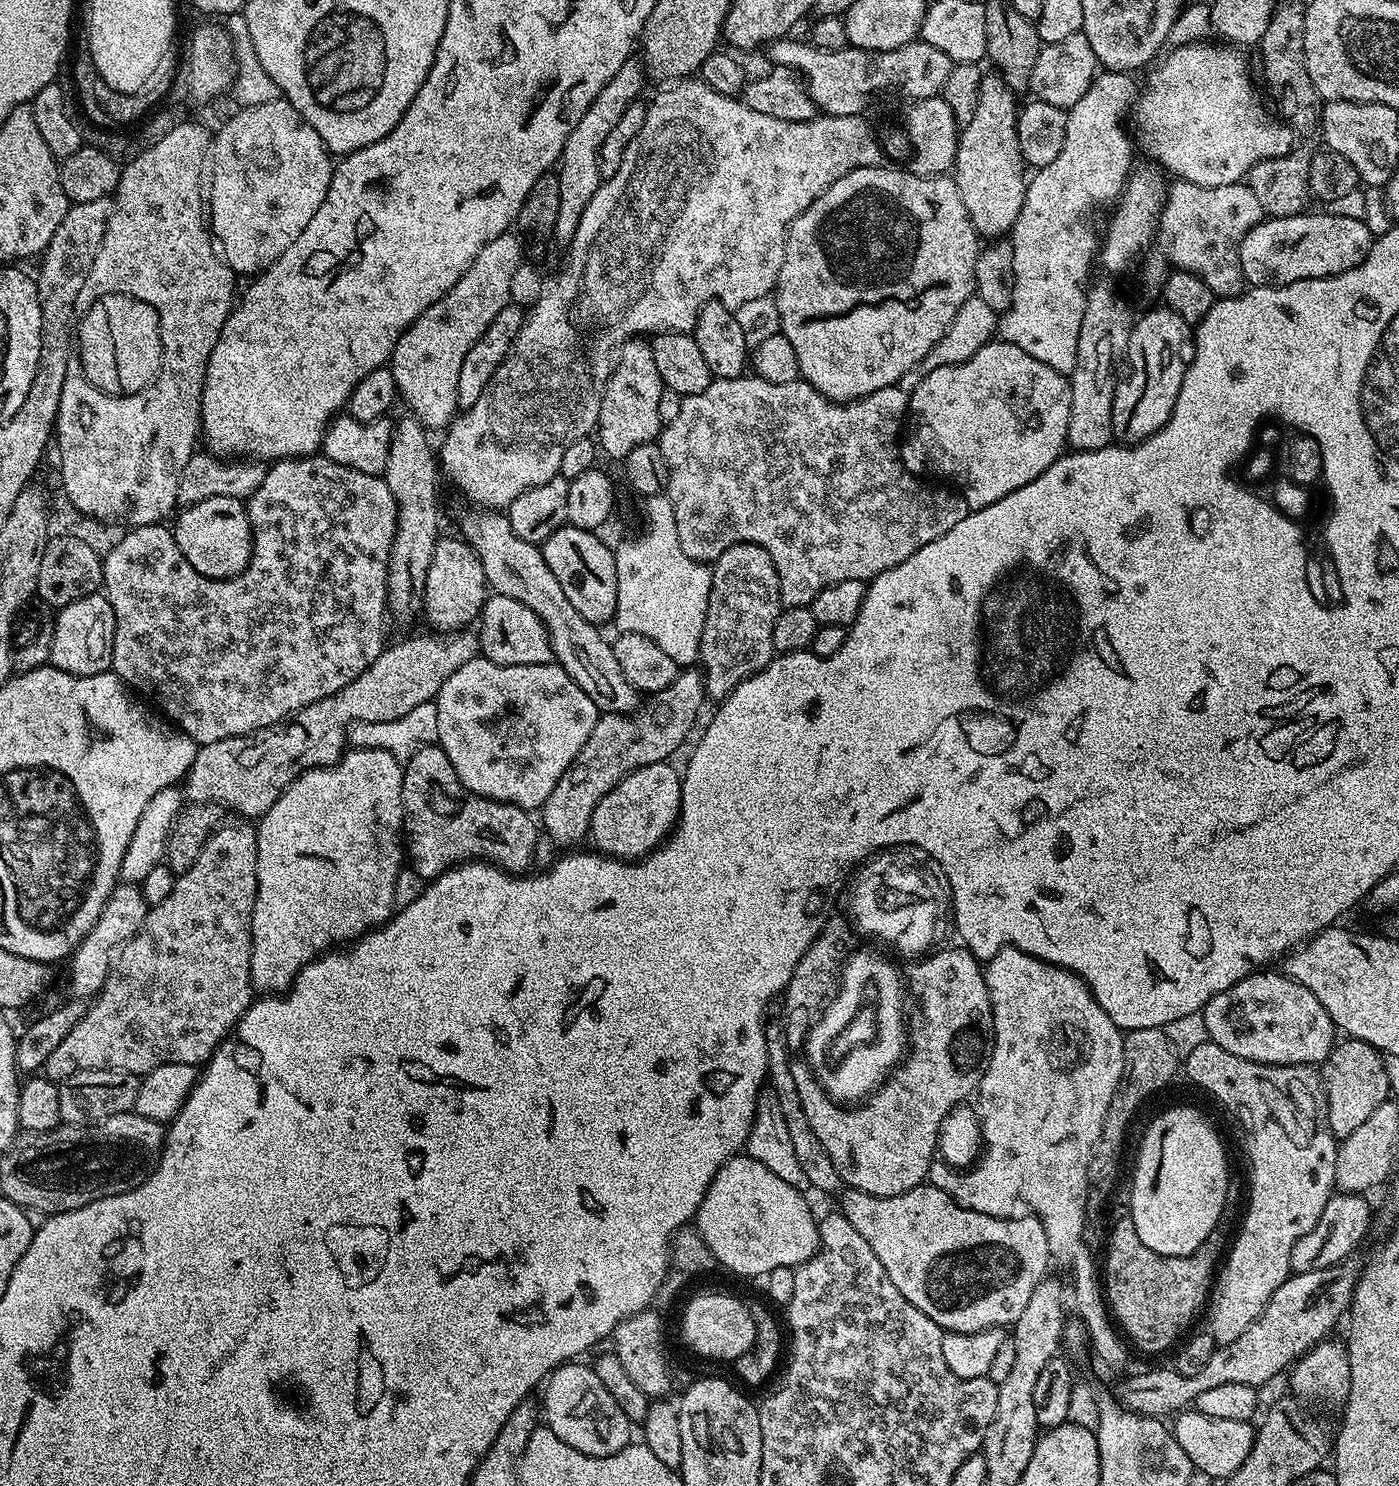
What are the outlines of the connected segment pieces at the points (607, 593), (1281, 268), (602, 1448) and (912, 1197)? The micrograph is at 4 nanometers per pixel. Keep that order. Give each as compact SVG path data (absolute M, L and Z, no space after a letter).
M567 523L544 540L542 551L546 566L554 570L554 578L558 578L571 605L582 614L582 618L586 618L586 622L604 626L607 620L609 623L616 615L618 570L615 551L607 548L598 537L596 532L587 532Z
M1305 211L1298 216L1274 216L1265 218L1256 224L1242 238L1240 243L1240 265L1245 281L1252 286L1275 286L1302 282L1314 278L1337 276L1354 266L1358 266L1368 256L1374 243L1374 232L1367 228L1365 221L1360 218L1338 217L1328 212Z
M569 1362L561 1364L555 1368L552 1375L547 1377L543 1385L544 1408L542 1404L542 1416L546 1419L546 1426L566 1446L574 1446L587 1456L613 1456L621 1452L633 1439L632 1431L634 1425L632 1421L622 1414L618 1402L614 1402L614 1397L610 1395L610 1390L602 1386L595 1367L588 1368L581 1362Z
M927 1182L919 1184L917 1188L906 1190L897 1196L871 1196L865 1192L848 1190L840 1198L839 1211L854 1226L854 1230L858 1230L858 1234L862 1234L862 1238L866 1238L866 1243L870 1246L870 1250L874 1250L874 1254L878 1254L878 1262L882 1262L890 1282L894 1282L894 1286L898 1286L900 1293L918 1310L922 1310L922 1314L926 1314L926 1318L930 1318L938 1327L943 1328L945 1333L981 1332L987 1328L1007 1329L1015 1324L1018 1318L1022 1318L1022 1310L1026 1310L1026 1302L1030 1302L1030 1294L1034 1294L1034 1286L1038 1286L1041 1280L1049 1275L1048 1259L1050 1259L1050 1253L1046 1230L1042 1226L1040 1217L1035 1214L1024 1214L1028 1216L1017 1215L1015 1218L982 1214L978 1210L965 1208L949 1192L935 1188L935 1186Z

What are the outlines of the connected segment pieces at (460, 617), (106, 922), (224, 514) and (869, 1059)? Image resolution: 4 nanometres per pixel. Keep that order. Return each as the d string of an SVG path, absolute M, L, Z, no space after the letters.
M437 539L430 570L426 570L422 616L436 627L433 629L437 633L451 634L467 629L479 621L490 589L482 570L482 562L478 560L478 554L468 545L467 540L444 539Z
M127 882L117 883L116 889L110 894L98 922L82 938L76 951L67 961L68 976L72 979L71 995L76 998L92 998L106 982L110 970L116 965L120 952L144 926L144 919L149 910L149 904L144 897L143 887Z
M215 496L197 504L189 504L180 517L175 517L172 537L185 565L211 580L228 580L248 568L252 557L252 527L248 521L245 501Z
M860 952L857 956L850 957L849 960L847 957L846 963L842 968L842 975L838 980L838 987L835 989L834 995L827 1001L826 1007L823 1009L823 1012L825 1011L824 1017L822 1017L821 1020L819 1017L819 1019L811 1025L810 1031L806 1037L806 1053L808 1052L809 1064L807 1064L807 1067L810 1069L812 1075L815 1076L816 1081L824 1087L824 1091L837 1102L860 1102L871 1096L872 1093L884 1083L889 1073L901 1063L902 1057L905 1055L906 1020L904 1024L904 996L906 1000L906 992L902 987L902 976L896 973L895 966L891 964L893 961L891 959L888 960L883 960L882 957L875 956L872 952Z

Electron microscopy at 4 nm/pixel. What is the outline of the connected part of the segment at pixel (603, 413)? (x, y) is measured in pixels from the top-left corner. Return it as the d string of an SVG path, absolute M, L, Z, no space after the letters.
M644 338L624 341L618 349L612 373L608 376L600 407L598 448L603 455L605 452L620 462L626 454L630 454L630 450L634 450L634 446L653 443L659 437L662 425L658 418L658 398L662 398L664 388L658 366L654 366L651 343Z

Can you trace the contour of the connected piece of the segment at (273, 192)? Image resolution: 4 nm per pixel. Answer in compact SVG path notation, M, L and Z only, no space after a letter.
M281 98L262 102L262 106L236 110L211 141L210 168L211 164L212 189L206 192L206 208L219 255L237 274L259 274L294 246L298 234L302 234L302 230L310 226L310 218L318 214L318 206L322 206L326 190L330 190L334 160L322 138L318 138L318 130L305 122L292 104Z

